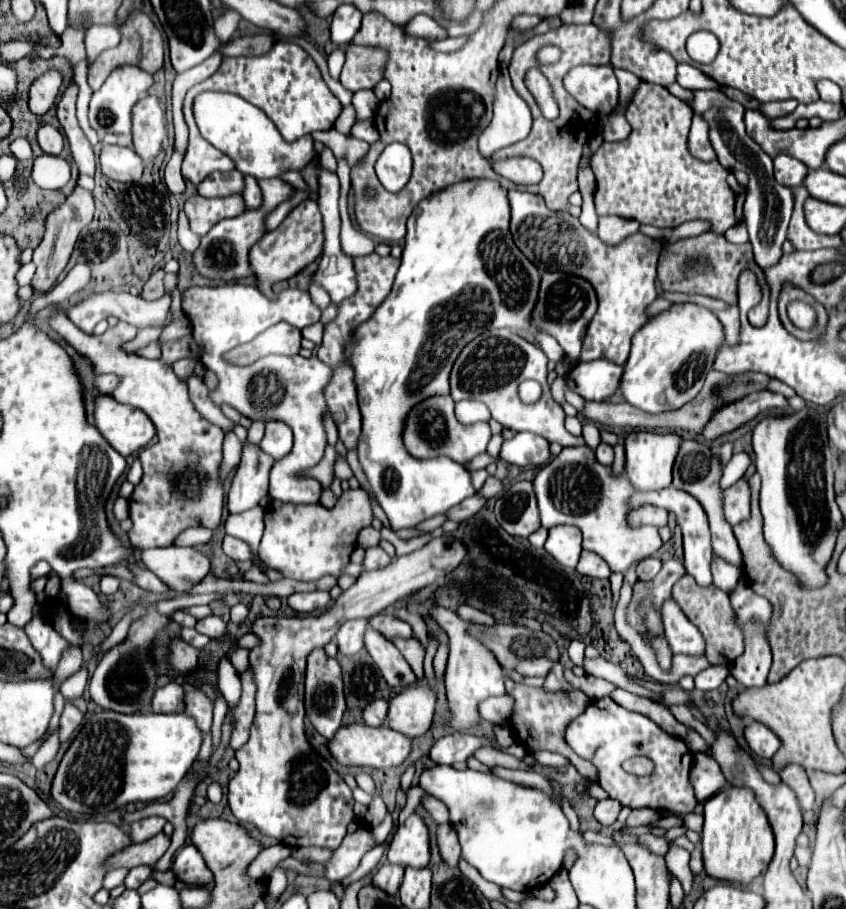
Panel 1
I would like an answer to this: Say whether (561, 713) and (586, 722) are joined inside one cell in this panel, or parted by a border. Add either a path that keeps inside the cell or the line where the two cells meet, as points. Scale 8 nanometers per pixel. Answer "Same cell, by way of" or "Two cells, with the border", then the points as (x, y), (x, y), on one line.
Two cells, with the border (590, 700), (589, 706), (585, 711), (581, 715), (577, 715), (567, 725), (565, 741), (579, 757), (590, 761), (596, 767), (598, 773), (597, 782)

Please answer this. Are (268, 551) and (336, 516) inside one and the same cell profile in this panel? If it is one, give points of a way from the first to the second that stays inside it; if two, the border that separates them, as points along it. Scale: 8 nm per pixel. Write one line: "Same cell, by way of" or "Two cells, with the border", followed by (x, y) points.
Same cell, by way of (307, 557), (342, 519)

